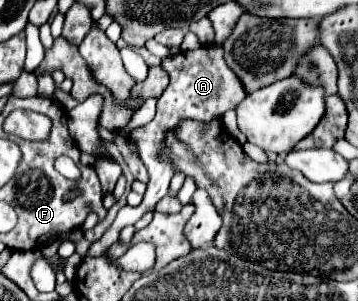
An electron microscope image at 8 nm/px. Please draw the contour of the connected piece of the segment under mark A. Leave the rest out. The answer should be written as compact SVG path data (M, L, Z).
M210 45L196 49L196 51L180 51L168 59L164 59L162 69L168 73L170 85L166 87L166 91L158 99L156 117L150 123L130 131L130 139L136 145L136 149L148 167L148 173L150 173L150 181L148 181L148 189L144 193L144 199L138 207L126 205L121 208L111 227L98 241L91 244L85 257L105 255L113 242L118 239L120 230L128 225L134 225L146 211L154 211L154 205L168 193L168 185L170 185L170 179L174 175L172 165L158 159L158 149L160 149L160 141L162 141L164 131L168 127L174 127L180 119L210 121L216 115L222 115L228 109L234 109L238 105L238 101L242 101L242 97L246 95L242 89L242 83L238 81L234 71L230 67L226 67L226 61L222 57L222 49L214 49Z

